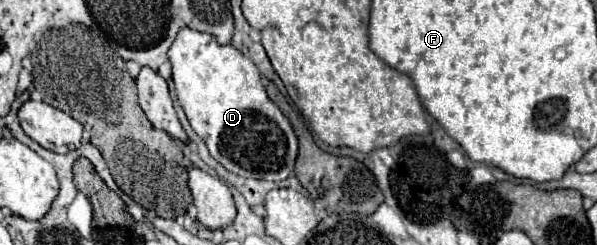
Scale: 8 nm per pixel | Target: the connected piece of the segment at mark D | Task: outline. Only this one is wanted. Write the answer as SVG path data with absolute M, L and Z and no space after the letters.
M191 28L177 32L167 56L173 66L177 100L217 162L239 176L271 182L285 180L293 172L297 138L289 120L269 100L259 70L247 56L231 44L219 44L215 36Z

